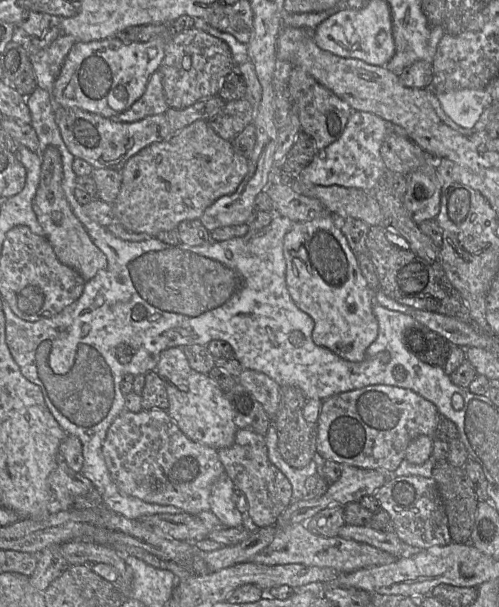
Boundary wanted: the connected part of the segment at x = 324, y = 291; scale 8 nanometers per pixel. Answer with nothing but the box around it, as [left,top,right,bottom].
[284,214,378,362]

